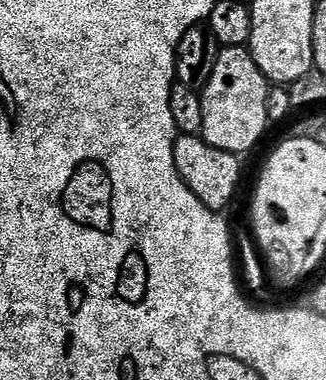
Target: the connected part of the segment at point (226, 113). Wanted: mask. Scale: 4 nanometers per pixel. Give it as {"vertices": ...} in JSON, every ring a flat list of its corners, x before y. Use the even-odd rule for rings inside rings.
{"vertices":[[245,47,222,48,215,55,212,72,205,88,201,89,202,97,202,139,220,150,235,154,250,152,262,140,268,128,265,102,271,85,266,75,256,66]]}

